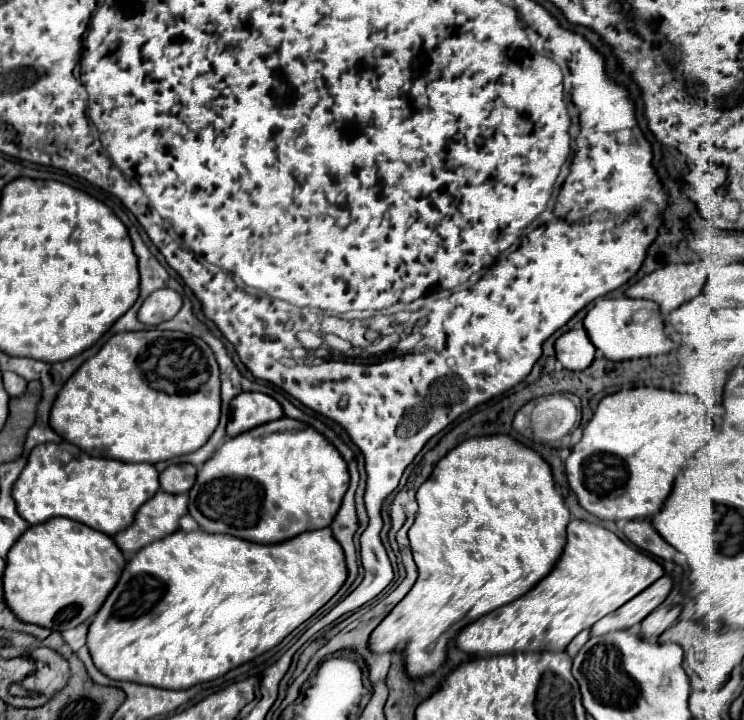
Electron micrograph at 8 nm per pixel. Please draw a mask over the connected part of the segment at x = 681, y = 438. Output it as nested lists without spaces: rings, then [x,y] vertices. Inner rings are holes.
[[[635,387],[627,391],[617,391],[601,399],[591,421],[583,429],[581,441],[571,449],[571,455],[565,461],[565,473],[571,489],[577,493],[577,499],[583,509],[593,513],[599,519],[619,521],[619,519],[643,519],[661,511],[667,501],[673,481],[685,461],[697,453],[711,433],[707,429],[705,405],[687,393],[667,391],[659,387]]]

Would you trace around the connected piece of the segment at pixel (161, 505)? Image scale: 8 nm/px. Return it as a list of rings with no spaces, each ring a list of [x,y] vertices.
[[[159,491],[139,507],[133,523],[127,529],[113,535],[113,541],[125,559],[129,559],[141,547],[177,531],[179,519],[185,513],[187,495],[167,495]]]

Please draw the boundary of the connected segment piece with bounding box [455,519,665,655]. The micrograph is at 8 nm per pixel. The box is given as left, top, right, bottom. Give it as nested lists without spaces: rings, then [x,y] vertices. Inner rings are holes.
[[[573,519],[567,525],[567,543],[553,571],[527,595],[497,607],[465,625],[455,643],[473,655],[501,655],[513,651],[565,651],[567,643],[595,621],[655,583],[665,571],[651,557],[623,543],[615,533],[595,523]]]

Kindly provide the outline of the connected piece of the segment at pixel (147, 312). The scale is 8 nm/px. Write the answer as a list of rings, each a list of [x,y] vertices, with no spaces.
[[[157,289],[153,291],[141,305],[137,319],[145,325],[159,325],[163,321],[169,321],[175,317],[175,313],[181,309],[183,299],[173,289]]]

